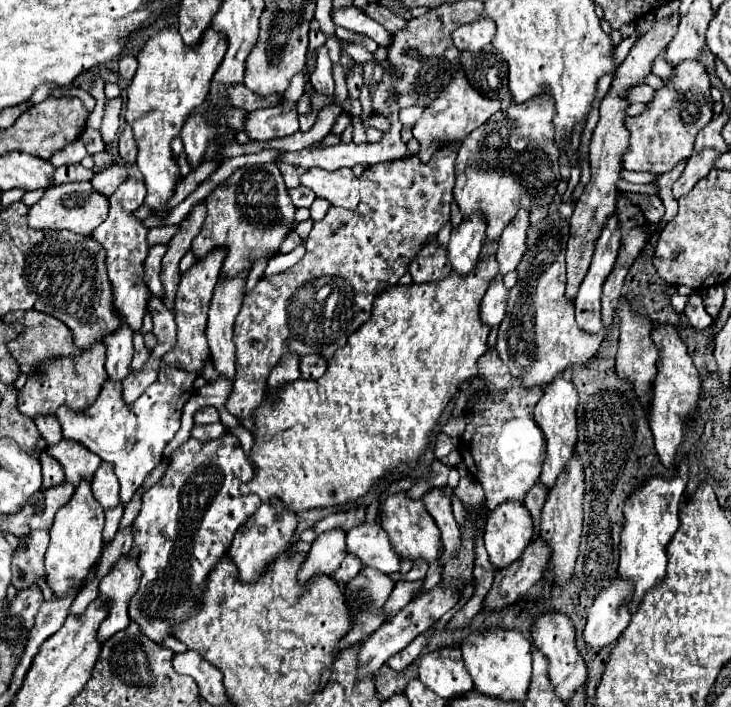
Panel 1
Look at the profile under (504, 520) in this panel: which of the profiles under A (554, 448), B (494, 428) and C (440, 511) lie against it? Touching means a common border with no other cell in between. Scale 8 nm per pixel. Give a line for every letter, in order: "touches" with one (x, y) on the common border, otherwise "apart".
A: apart
B: touches (505, 502)
C: apart

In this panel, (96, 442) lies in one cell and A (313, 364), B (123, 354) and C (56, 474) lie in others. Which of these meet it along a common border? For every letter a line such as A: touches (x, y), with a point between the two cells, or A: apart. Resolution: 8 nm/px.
A: apart
B: touches (114, 379)
C: apart

